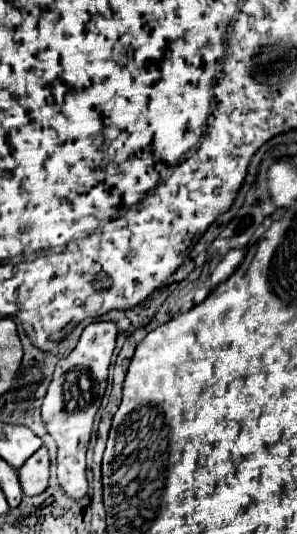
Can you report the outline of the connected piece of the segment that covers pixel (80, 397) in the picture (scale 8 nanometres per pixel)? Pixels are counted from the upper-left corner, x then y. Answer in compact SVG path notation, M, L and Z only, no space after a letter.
M93 322L89 324L75 350L57 364L53 380L49 384L47 396L41 406L41 416L47 432L55 438L59 446L57 454L57 478L61 488L71 500L85 498L89 486L87 486L87 464L85 454L91 440L91 428L95 412L101 406L101 398L105 394L107 386L107 370L111 364L113 348L117 342L119 328L113 322Z

